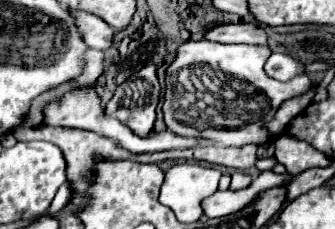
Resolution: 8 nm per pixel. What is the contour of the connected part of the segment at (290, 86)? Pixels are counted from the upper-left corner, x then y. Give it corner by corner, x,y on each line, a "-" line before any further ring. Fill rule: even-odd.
188,41
182,43
166,69
166,89
164,89
164,121
168,129
184,137
202,137
218,147
242,147
248,143
260,145
270,141
270,133
262,129
264,121
270,121
278,105
310,89
312,81
308,75
298,75
292,81
276,81
264,73
264,63
270,57
266,45
224,45
212,41

